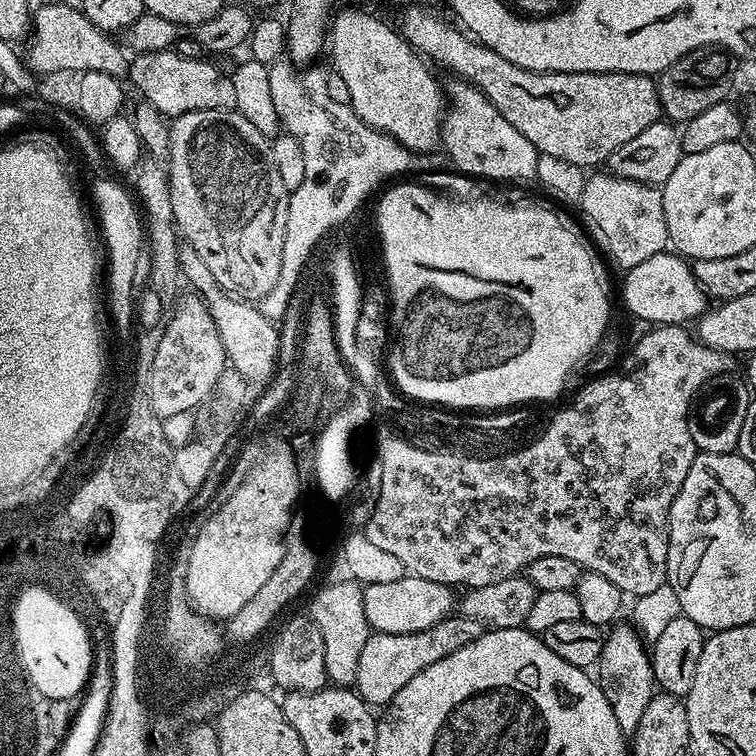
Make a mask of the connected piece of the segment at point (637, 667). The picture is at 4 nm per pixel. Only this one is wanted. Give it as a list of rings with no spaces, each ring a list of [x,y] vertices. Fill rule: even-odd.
[[[631,623],[619,624],[611,629],[612,633],[609,631],[605,635],[602,654],[594,672],[598,677],[602,694],[606,694],[606,702],[610,702],[610,710],[614,710],[618,726],[624,731],[625,737],[630,738],[641,721],[642,710],[646,710],[646,706],[652,700],[657,682],[652,673],[652,657],[640,633]]]

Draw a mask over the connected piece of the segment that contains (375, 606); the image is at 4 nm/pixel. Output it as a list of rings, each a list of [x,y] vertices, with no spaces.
[[[406,574],[398,582],[378,582],[364,588],[364,606],[369,629],[373,633],[414,634],[418,630],[430,630],[430,626],[441,624],[454,612],[453,589],[442,582],[430,582]]]

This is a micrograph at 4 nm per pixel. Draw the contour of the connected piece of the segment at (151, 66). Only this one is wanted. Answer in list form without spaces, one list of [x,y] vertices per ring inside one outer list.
[[[174,50],[142,52],[131,57],[127,79],[136,83],[143,99],[165,118],[194,110],[235,109],[234,82],[227,71],[215,68],[208,58],[186,58]]]

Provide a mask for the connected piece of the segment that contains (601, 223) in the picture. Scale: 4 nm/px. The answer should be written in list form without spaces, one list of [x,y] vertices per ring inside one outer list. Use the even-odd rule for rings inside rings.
[[[589,175],[585,179],[578,205],[578,211],[593,228],[590,236],[595,247],[609,261],[612,259],[620,270],[638,266],[638,262],[646,262],[646,258],[654,258],[654,254],[665,251],[669,243],[661,189],[651,184],[624,180],[620,176],[603,175]]]

